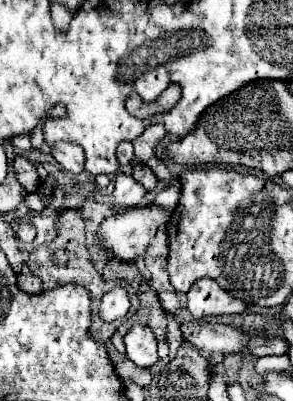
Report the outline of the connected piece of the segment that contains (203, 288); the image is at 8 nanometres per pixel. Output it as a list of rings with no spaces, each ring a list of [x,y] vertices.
[[[212,278],[198,280],[188,292],[188,310],[194,318],[222,316],[222,314],[244,314],[248,304],[230,296]]]

